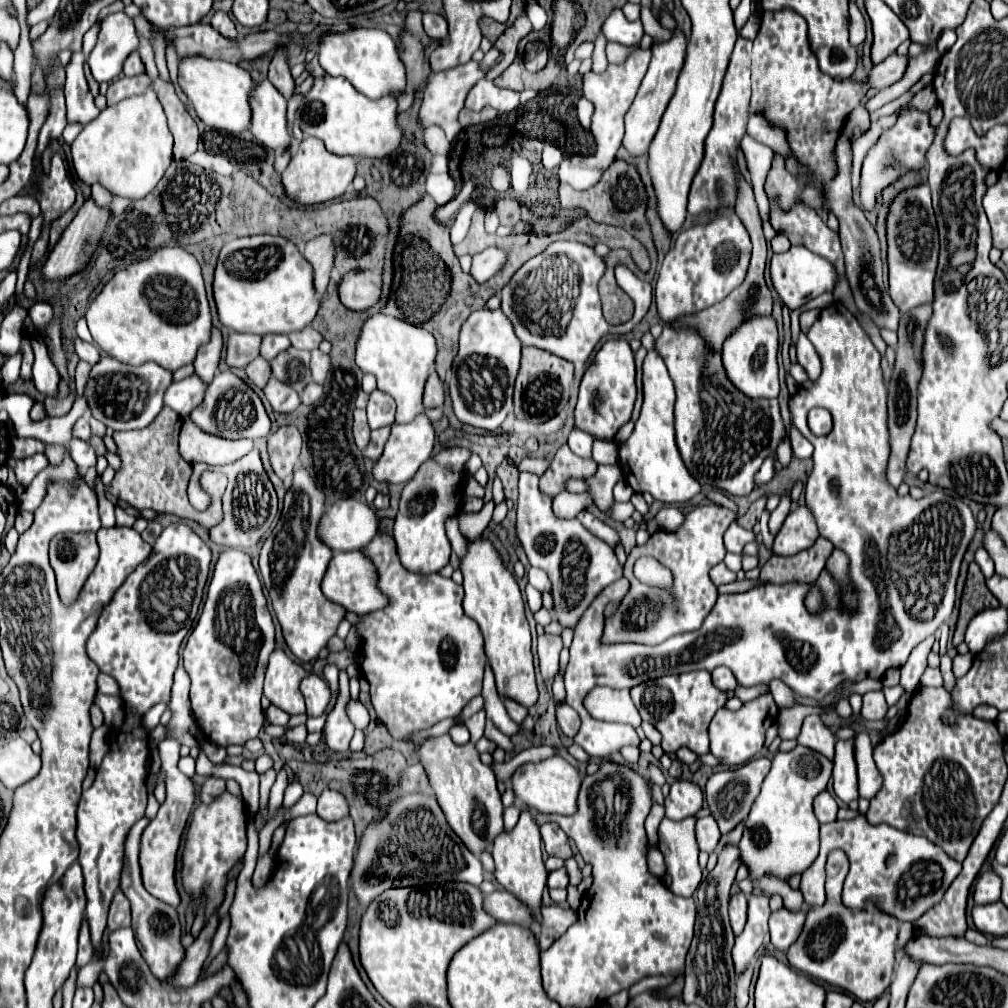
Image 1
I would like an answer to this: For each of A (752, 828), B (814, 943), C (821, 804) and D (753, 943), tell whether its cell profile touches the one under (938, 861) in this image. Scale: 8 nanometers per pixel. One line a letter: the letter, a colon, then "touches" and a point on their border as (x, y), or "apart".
A: touches (818, 851)
B: touches (843, 887)
C: touches (828, 822)
D: apart

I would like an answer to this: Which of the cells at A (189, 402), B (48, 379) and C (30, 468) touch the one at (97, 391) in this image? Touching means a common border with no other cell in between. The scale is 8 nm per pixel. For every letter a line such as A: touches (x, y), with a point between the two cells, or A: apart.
A: touches (164, 393)
B: apart
C: apart

